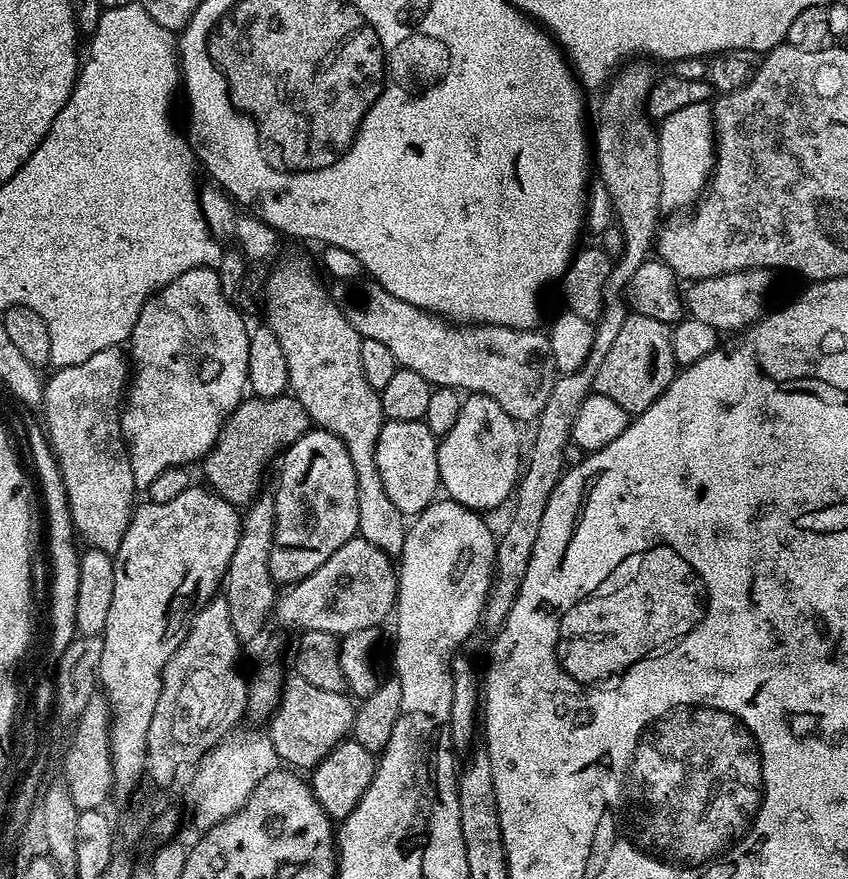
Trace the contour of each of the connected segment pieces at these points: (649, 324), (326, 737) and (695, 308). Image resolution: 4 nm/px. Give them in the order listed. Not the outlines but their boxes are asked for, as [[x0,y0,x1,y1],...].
[[592,314,677,414],[270,675,356,770],[686,268,773,334]]

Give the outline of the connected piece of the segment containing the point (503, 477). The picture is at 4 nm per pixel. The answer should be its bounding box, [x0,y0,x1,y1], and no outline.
[436,394,522,510]

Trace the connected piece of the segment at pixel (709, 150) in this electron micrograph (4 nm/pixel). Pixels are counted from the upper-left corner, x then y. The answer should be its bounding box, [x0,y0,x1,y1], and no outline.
[659,104,714,213]

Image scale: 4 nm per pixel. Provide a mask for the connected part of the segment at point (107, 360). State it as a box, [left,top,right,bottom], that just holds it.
[42,347,138,554]

